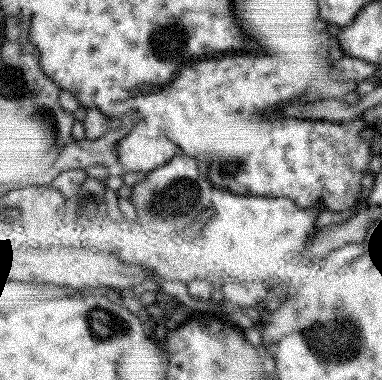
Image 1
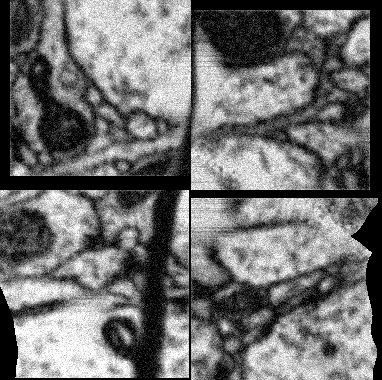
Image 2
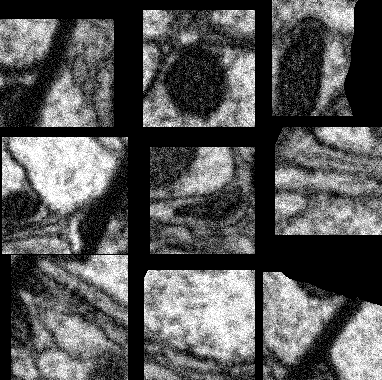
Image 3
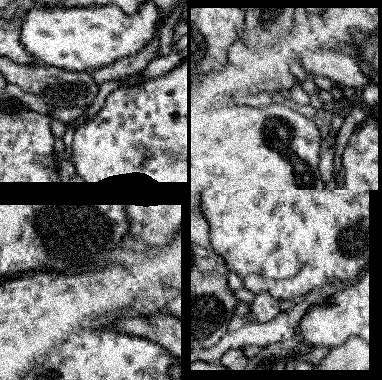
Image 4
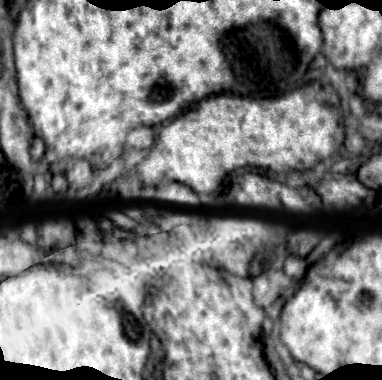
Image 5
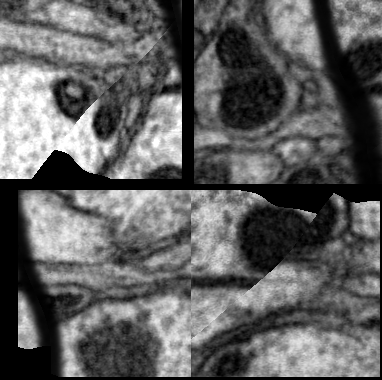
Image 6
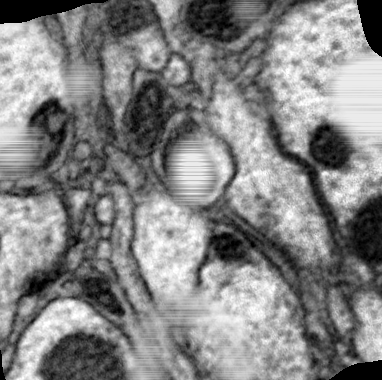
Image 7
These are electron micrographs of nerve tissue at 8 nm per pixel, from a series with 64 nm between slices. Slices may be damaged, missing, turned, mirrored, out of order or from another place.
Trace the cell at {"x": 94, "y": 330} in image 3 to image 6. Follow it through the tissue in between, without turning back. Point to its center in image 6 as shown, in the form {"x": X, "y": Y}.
{"x": 67, "y": 17}

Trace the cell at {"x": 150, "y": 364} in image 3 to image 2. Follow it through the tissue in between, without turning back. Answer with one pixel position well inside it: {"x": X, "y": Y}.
{"x": 350, "y": 80}

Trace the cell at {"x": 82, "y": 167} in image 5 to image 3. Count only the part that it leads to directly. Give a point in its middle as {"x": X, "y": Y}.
{"x": 79, "y": 73}

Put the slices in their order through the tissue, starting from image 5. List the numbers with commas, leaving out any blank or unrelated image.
5, 2, 4, 1, 6, 7, 3

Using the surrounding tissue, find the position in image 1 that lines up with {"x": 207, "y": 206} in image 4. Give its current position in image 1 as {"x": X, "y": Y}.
{"x": 37, "y": 30}

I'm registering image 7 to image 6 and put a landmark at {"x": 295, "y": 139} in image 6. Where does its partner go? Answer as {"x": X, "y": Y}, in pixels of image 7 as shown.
{"x": 186, "y": 66}

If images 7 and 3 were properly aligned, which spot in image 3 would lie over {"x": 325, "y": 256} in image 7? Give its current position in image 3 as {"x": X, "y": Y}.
{"x": 211, "y": 15}

